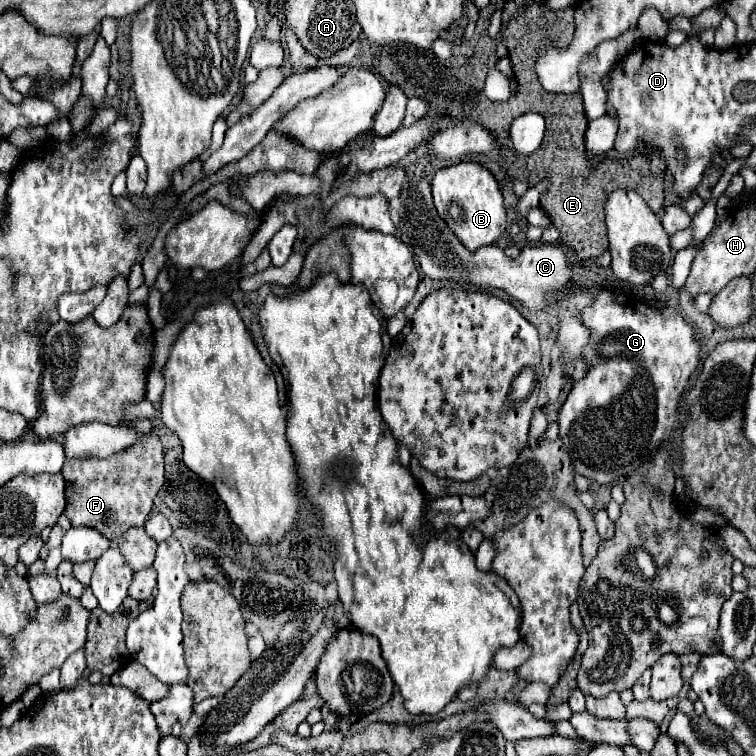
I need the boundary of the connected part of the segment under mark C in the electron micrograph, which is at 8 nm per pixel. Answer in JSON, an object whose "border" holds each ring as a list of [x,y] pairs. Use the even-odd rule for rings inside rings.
{"border":[[[426,178],[410,180],[400,192],[400,222],[402,230],[408,236],[414,254],[418,256],[420,268],[428,278],[438,280],[456,280],[456,282],[470,282],[474,286],[492,286],[508,292],[516,300],[520,300],[530,310],[542,310],[548,296],[560,298],[562,290],[570,284],[572,278],[572,260],[568,266],[568,254],[562,246],[526,246],[524,258],[510,260],[502,248],[498,246],[484,246],[476,254],[470,254],[456,236],[452,236],[450,228],[440,220],[430,192],[430,182]]]}

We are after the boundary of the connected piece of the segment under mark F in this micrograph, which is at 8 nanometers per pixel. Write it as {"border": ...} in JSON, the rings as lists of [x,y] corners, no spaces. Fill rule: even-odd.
{"border":[[[156,430],[146,434],[136,446],[106,460],[72,458],[64,462],[62,476],[66,480],[66,510],[72,526],[96,528],[108,540],[132,526],[144,526],[152,510],[152,500],[164,484],[162,444]]]}

